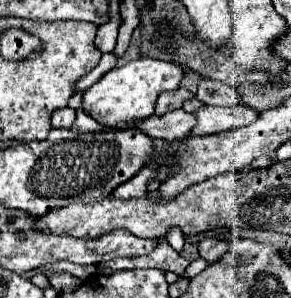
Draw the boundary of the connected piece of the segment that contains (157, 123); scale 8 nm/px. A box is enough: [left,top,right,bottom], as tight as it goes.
[139,108,195,138]

